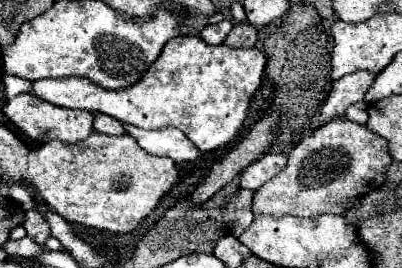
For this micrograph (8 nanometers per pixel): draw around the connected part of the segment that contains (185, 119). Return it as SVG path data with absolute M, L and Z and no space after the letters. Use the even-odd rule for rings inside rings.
M180 35L166 43L156 63L138 85L128 91L98 91L88 79L40 79L32 83L32 95L52 105L106 113L124 125L142 129L180 129L200 151L228 147L240 137L250 101L262 83L266 59L256 47L234 49L208 45L198 35Z

